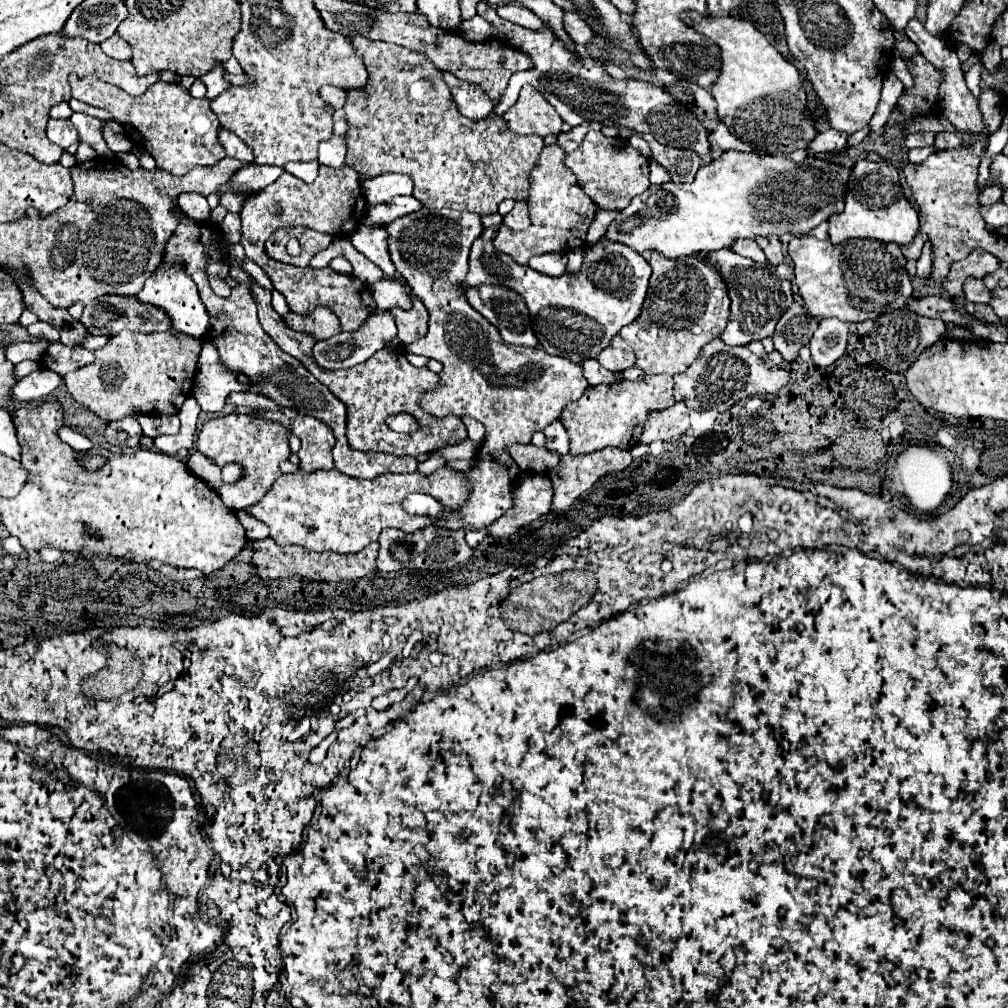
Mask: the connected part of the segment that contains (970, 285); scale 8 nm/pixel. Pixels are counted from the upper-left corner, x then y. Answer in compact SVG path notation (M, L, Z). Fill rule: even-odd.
M966 279L964 283L964 299L970 303L990 303L990 289L984 287L984 283L980 279Z

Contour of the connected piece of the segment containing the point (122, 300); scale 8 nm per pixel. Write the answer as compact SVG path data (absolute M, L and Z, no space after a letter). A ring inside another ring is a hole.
M106 295L106 297L100 297L96 301L92 301L90 305L82 305L82 303L76 303L72 309L68 309L68 313L74 317L74 319L80 319L80 323L84 323L84 327L88 329L90 335L106 335L106 337L112 337L124 329L130 329L130 331L144 331L144 333L152 333L152 331L168 331L172 329L172 321L170 317L164 313L164 309L160 307L150 307L150 305L144 305L140 303L136 297L116 297L116 295ZM144 321L148 323L150 321L150 327L144 325Z

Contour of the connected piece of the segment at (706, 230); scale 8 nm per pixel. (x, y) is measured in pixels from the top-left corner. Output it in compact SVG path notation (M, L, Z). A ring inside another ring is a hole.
M726 151L718 159L712 159L704 167L698 169L696 179L688 185L678 183L662 183L650 185L648 191L636 195L630 205L616 215L606 231L606 239L614 243L622 243L636 253L656 251L668 259L676 259L682 255L698 255L724 247L732 247L732 243L740 237L768 237L768 235L784 235L792 233L796 237L806 235L810 229L828 219L834 211L844 209L844 191L850 179L850 169L834 165L830 161L808 159L804 163L794 163L782 155L758 155L758 153L738 153Z

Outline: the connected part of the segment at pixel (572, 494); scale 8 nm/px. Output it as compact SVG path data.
M606 447L604 451L592 453L592 455L580 455L580 457L564 455L564 457L560 457L560 463L552 471L548 471L548 477L550 477L552 485L554 485L554 499L552 499L550 511L552 513L566 511L582 493L590 491L596 481L600 481L604 475L624 471L630 463L632 463L630 451L616 451L612 447Z

